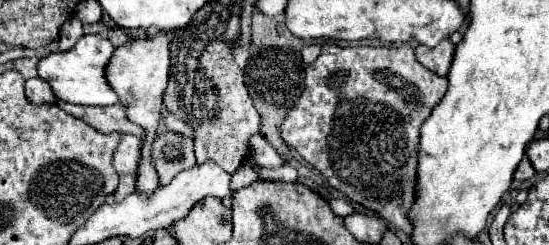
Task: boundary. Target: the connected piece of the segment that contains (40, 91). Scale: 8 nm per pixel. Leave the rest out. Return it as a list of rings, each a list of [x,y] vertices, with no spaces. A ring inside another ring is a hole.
[[[39,77],[27,79],[27,83],[25,83],[25,97],[31,99],[31,103],[49,103],[49,105],[57,103],[57,97],[55,97],[53,89],[49,87],[49,83],[41,81]]]

